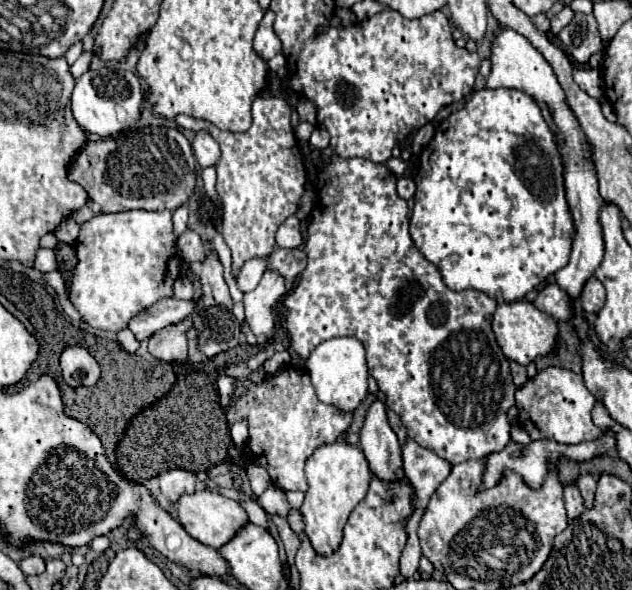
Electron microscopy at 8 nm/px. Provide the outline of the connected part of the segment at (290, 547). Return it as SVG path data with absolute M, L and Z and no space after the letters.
M270 515L270 519L274 521L274 525L276 525L276 529L278 529L278 535L280 535L282 543L284 543L284 549L286 549L286 557L290 559L290 567L292 567L294 555L296 555L296 551L298 551L298 547L300 547L300 539L298 539L298 535L294 535L294 531L290 529L286 517Z

